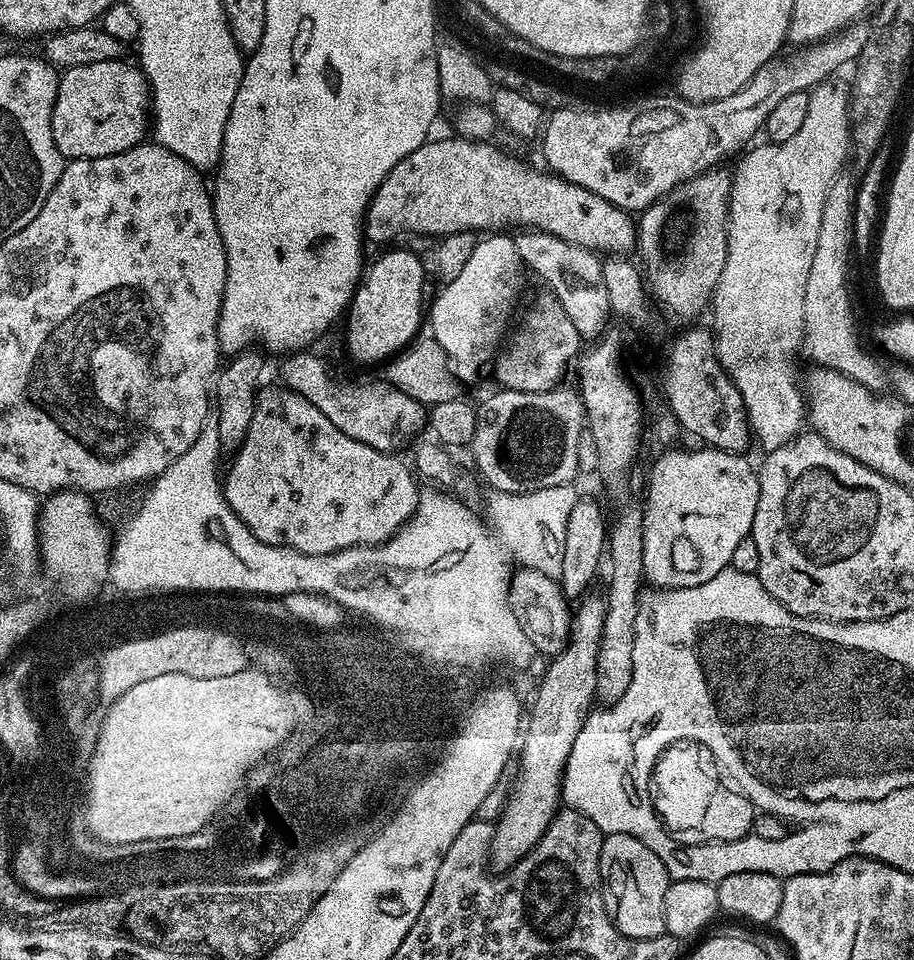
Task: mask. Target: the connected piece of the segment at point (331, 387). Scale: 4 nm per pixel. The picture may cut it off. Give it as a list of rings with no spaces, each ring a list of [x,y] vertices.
[[[297,350],[283,357],[284,365],[280,368],[283,387],[296,392],[306,402],[318,406],[342,434],[354,438],[358,442],[366,442],[366,446],[374,446],[374,450],[395,453],[403,444],[411,445],[426,428],[426,408],[414,398],[402,394],[402,390],[380,380],[368,380],[365,384],[355,384],[352,380],[339,380],[328,369],[328,364],[312,350]]]

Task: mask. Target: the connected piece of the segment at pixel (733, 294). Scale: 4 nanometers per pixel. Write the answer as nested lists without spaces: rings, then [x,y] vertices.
[[[832,83],[818,84],[808,92],[806,118],[792,138],[786,138],[786,142],[781,144],[763,142],[757,148],[749,147],[739,157],[741,160],[736,164],[736,172],[731,173],[732,192],[728,196],[727,222],[728,265],[722,270],[720,283],[712,293],[710,316],[712,312],[716,319],[716,359],[740,391],[751,435],[760,439],[765,453],[791,442],[800,435],[806,424],[802,417],[806,393],[801,381],[792,377],[792,352],[801,351],[802,348],[800,311],[802,298],[806,294],[808,261],[814,254],[814,246],[818,246],[816,227],[822,226],[822,206],[830,186],[845,171],[850,156],[850,88],[847,83]]]

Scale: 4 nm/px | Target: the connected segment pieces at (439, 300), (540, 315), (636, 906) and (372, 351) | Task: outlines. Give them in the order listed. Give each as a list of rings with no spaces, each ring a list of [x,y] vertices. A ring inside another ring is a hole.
[[[488,234],[477,239],[474,254],[470,254],[470,259],[458,273],[458,278],[447,281],[443,285],[444,289],[437,294],[436,301],[432,304],[430,336],[442,346],[454,365],[457,377],[474,375],[480,364],[479,356],[484,351],[495,353],[496,343],[505,339],[509,331],[508,319],[516,308],[524,276],[526,277],[526,272],[515,239],[508,234]]]
[[[543,294],[532,304],[532,309],[524,316],[520,329],[511,333],[507,341],[508,349],[501,351],[495,357],[496,380],[501,389],[510,392],[545,392],[557,387],[564,376],[564,371],[574,360],[572,354],[572,340],[574,333],[572,323],[557,302],[556,297],[551,294]],[[501,355],[501,356],[500,356]],[[500,356],[500,357],[499,357]]]
[[[631,832],[607,833],[600,855],[600,881],[604,887],[604,905],[619,932],[635,940],[665,935],[664,906],[670,873],[650,846],[642,846]]]
[[[393,247],[391,250],[384,250],[380,257],[376,261],[367,265],[366,271],[363,273],[362,279],[350,301],[350,307],[346,312],[346,320],[348,316],[348,352],[357,360],[360,364],[376,364],[387,361],[389,358],[401,353],[413,340],[417,339],[418,333],[416,332],[420,328],[420,307],[424,304],[424,264],[415,256],[412,252],[407,252],[404,248]]]

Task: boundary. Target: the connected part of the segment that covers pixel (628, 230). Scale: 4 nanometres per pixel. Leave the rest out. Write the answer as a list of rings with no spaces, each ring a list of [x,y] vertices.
[[[429,139],[418,150],[414,150],[414,154],[402,158],[398,166],[394,166],[394,170],[390,170],[382,186],[378,186],[374,198],[368,204],[368,211],[364,214],[364,238],[369,245],[391,245],[391,240],[403,232],[439,238],[455,232],[480,234],[485,230],[508,230],[511,224],[517,224],[517,229],[554,234],[566,242],[574,242],[597,254],[628,254],[635,249],[636,224],[633,217],[624,209],[606,202],[603,194],[571,184],[570,181],[547,171],[539,172],[538,169],[499,152],[494,146],[495,143],[451,139]]]

